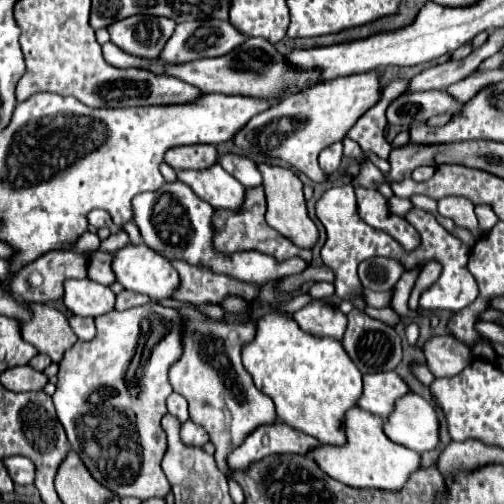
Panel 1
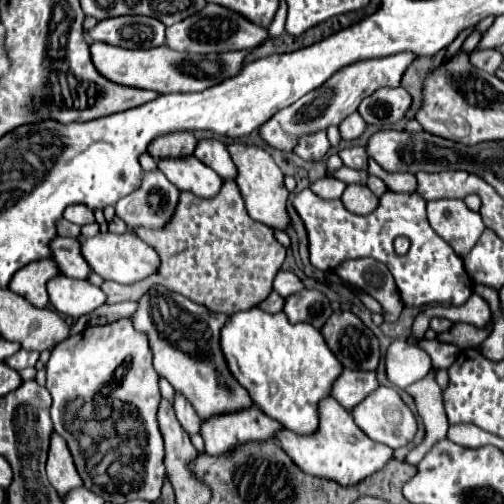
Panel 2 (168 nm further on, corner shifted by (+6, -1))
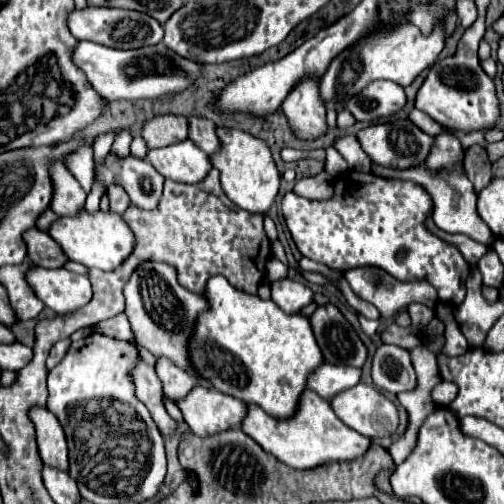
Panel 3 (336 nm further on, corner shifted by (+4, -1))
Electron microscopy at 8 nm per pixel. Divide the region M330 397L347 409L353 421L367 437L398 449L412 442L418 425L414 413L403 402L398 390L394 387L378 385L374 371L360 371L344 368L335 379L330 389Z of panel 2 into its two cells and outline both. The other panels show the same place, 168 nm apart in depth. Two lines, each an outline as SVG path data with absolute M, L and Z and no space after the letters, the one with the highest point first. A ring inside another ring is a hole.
M344 368L330 389L330 397L338 404L353 410L353 406L364 401L365 397L377 389L378 381L374 371L360 371Z
M377 386L377 389L369 393L364 401L353 406L353 410L349 411L353 421L367 437L388 445L391 449L398 449L412 442L418 425L414 413L408 405L403 402L398 390L394 387Z

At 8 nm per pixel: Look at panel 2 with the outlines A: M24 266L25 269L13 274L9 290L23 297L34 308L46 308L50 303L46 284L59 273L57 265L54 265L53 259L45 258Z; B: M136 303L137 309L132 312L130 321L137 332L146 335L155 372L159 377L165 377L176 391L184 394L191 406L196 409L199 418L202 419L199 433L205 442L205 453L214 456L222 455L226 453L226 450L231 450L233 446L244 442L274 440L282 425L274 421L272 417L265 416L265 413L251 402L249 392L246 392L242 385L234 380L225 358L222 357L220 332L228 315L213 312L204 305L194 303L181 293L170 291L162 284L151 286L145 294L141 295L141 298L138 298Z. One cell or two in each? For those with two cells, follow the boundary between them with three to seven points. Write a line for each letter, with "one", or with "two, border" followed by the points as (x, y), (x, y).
A: one
B: two, border (253, 404), (239, 410), (212, 414), (202, 420)

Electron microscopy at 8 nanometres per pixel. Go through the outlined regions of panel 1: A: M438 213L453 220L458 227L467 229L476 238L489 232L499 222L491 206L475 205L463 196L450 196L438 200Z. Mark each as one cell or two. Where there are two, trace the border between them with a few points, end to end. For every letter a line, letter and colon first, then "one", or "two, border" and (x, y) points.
A: two, border (476, 205), (474, 212), (477, 227), (482, 233)

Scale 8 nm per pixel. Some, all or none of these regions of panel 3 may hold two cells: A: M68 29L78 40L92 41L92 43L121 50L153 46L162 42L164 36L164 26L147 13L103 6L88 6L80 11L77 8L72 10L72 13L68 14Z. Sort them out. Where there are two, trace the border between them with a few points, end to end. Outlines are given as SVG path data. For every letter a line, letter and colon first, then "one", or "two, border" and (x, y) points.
A: one

